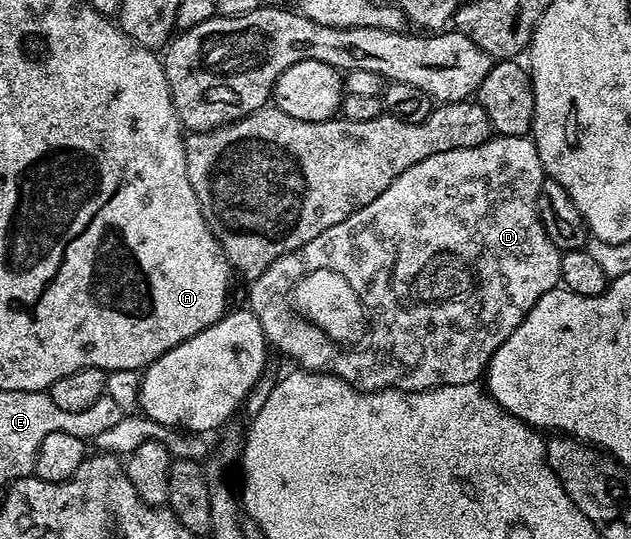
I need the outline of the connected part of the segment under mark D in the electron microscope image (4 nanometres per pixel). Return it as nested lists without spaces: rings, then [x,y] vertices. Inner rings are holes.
[[[498,135],[491,137],[487,143],[481,143],[475,147],[452,149],[448,153],[436,153],[432,157],[412,165],[404,173],[400,173],[400,177],[396,177],[396,181],[392,181],[392,185],[388,185],[388,189],[384,189],[384,193],[380,193],[380,197],[376,197],[376,201],[364,205],[364,209],[352,213],[347,219],[340,221],[340,225],[332,225],[332,229],[324,229],[324,233],[320,233],[320,237],[314,237],[312,241],[305,243],[300,249],[287,255],[281,255],[279,259],[272,261],[272,265],[268,265],[268,269],[264,269],[264,273],[260,273],[260,277],[249,284],[249,310],[253,311],[255,317],[260,321],[266,334],[266,342],[271,348],[279,347],[284,354],[291,355],[298,362],[295,364],[299,368],[307,371],[320,371],[323,375],[335,375],[343,379],[345,383],[357,387],[359,391],[384,391],[387,389],[430,391],[434,387],[455,387],[465,383],[478,383],[483,378],[486,368],[490,366],[490,358],[496,353],[496,349],[500,349],[500,345],[504,345],[504,341],[508,341],[508,337],[517,329],[520,321],[524,321],[524,317],[536,305],[536,301],[540,301],[540,297],[544,297],[544,293],[555,290],[562,282],[562,274],[560,273],[562,252],[558,250],[556,245],[552,245],[552,241],[544,233],[544,225],[538,216],[538,198],[542,192],[543,178],[542,162],[534,140],[530,137]],[[348,259],[352,259],[352,269],[354,269],[352,273],[362,271],[362,281],[348,281]],[[324,271],[338,275],[344,281],[342,287],[338,287],[338,281],[334,285],[336,297],[332,301],[334,303],[332,307],[344,305],[344,313],[346,315],[352,313],[348,317],[350,321],[354,319],[354,323],[356,323],[354,333],[350,337],[352,341],[350,339],[344,341],[344,339],[334,337],[324,325],[320,325],[296,301],[296,289],[300,287],[302,281],[306,281],[306,275],[312,277],[312,273],[324,273]]]

